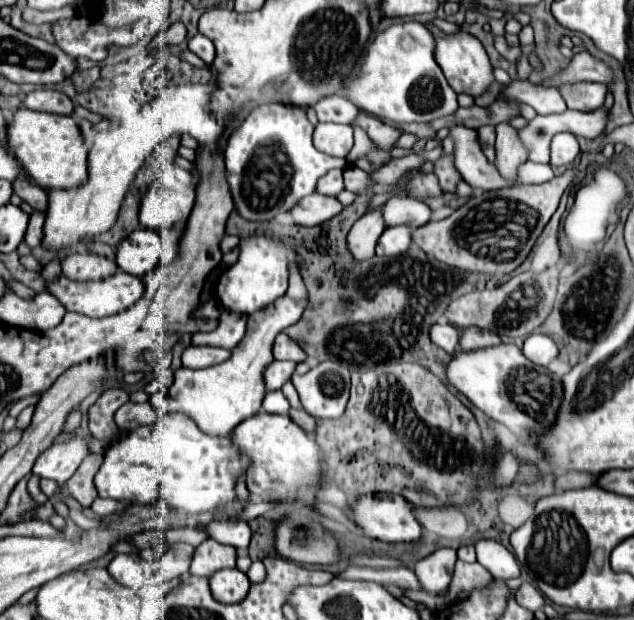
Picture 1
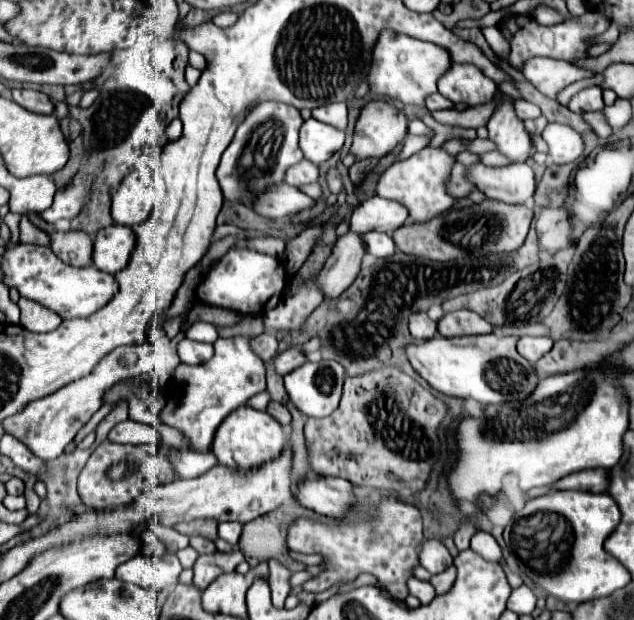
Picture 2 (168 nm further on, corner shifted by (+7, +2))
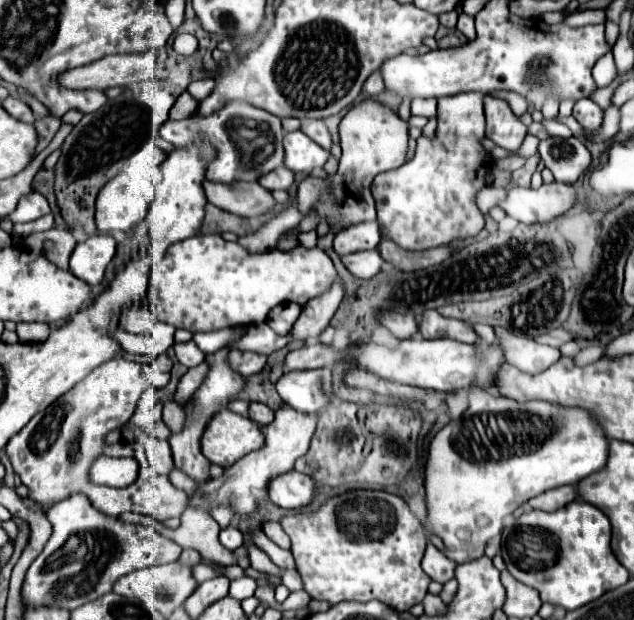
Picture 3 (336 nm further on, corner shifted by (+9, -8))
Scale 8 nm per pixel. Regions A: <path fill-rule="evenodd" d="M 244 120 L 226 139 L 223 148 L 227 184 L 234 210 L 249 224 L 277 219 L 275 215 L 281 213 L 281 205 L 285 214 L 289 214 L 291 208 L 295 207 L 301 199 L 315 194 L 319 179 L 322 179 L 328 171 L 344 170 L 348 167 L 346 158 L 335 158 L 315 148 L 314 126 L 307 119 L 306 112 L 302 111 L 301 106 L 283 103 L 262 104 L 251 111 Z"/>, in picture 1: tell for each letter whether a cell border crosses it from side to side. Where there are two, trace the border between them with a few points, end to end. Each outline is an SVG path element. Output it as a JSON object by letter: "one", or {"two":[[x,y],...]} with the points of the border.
{"A":"one"}

